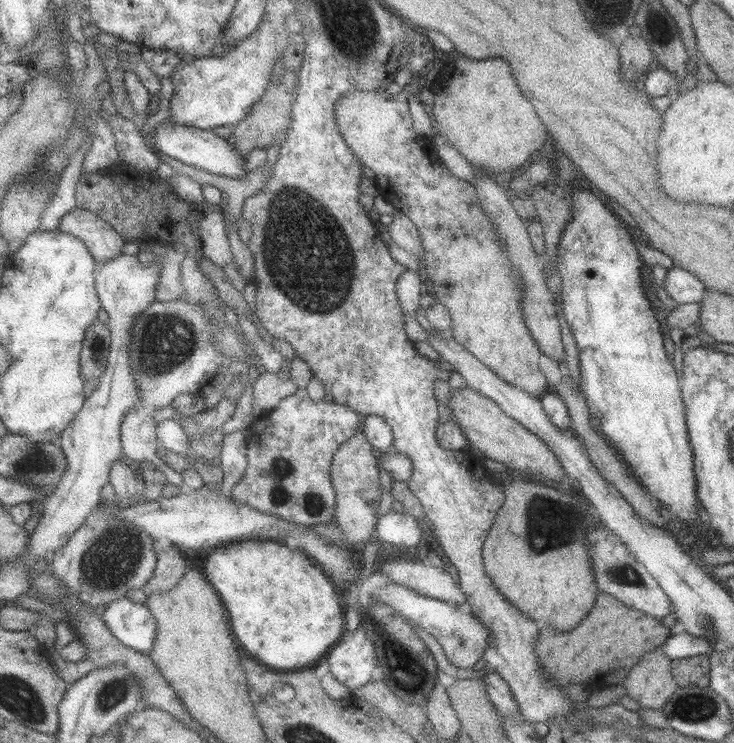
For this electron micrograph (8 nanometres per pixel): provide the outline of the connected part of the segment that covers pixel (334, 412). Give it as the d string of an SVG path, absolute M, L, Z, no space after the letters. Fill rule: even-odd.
M306 390L284 398L278 408L253 425L249 469L233 490L232 499L298 525L334 522L339 498L332 482L332 465L338 449L359 433L358 424L362 426L362 413L335 400L316 402Z

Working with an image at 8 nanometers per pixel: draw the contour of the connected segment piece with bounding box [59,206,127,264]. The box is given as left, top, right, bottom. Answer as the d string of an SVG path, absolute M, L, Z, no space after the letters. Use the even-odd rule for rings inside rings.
M79 206L68 212L59 229L82 239L99 264L106 264L118 256L124 256L124 246L127 244L124 235L90 209Z

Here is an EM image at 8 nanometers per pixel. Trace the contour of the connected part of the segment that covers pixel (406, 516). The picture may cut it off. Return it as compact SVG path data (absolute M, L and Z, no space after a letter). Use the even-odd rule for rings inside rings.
M406 509L404 513L393 511L381 517L378 534L385 543L397 548L416 548L422 540L420 522Z

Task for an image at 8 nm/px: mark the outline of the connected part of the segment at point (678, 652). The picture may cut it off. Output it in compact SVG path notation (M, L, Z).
M675 630L664 644L665 655L672 660L684 659L700 654L709 654L715 642L708 642L706 637L697 637L688 631Z

